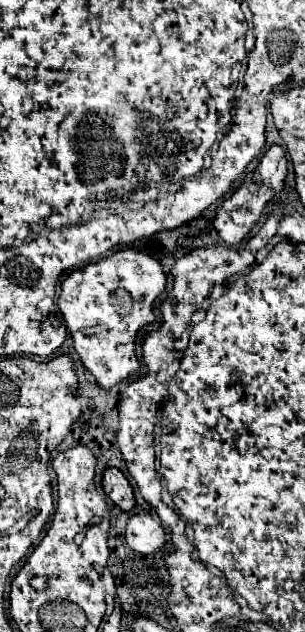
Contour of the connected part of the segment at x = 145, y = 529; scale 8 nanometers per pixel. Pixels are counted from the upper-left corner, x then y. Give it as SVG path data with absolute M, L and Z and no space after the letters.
M138 513L128 519L126 543L138 553L156 553L166 543L164 525L148 513Z

